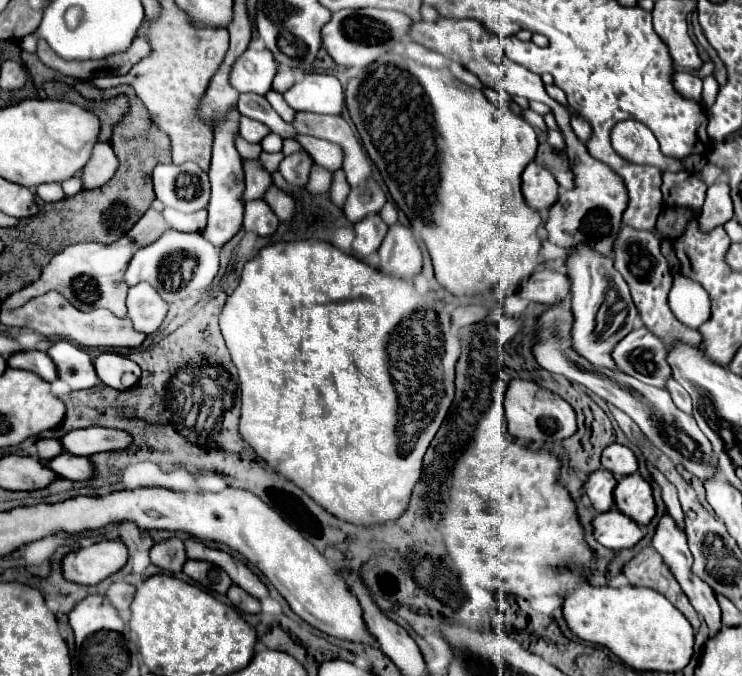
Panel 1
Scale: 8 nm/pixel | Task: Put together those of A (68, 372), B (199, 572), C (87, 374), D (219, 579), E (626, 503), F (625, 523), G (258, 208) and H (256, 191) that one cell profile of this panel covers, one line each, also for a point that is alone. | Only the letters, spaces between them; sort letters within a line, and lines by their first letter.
A C
B D
E
F
G
H

